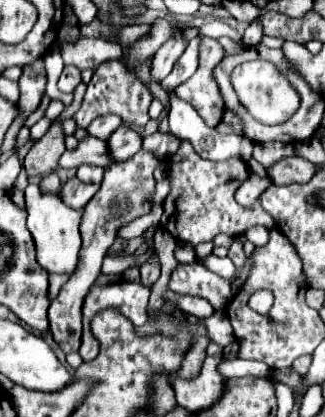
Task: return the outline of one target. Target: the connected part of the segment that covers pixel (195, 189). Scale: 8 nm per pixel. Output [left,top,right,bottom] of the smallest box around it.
[161,141,275,245]

